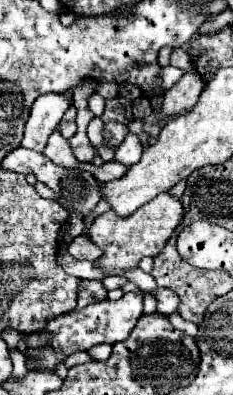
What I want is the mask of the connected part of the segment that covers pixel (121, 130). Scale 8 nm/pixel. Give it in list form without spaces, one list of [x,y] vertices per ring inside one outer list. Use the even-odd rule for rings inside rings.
[[[112,120],[112,122],[106,122],[106,124],[104,124],[104,134],[110,134],[110,138],[106,138],[106,140],[104,140],[104,144],[116,150],[116,148],[118,148],[118,144],[122,144],[122,140],[126,138],[128,128],[124,128],[124,124],[122,124],[122,122]]]

